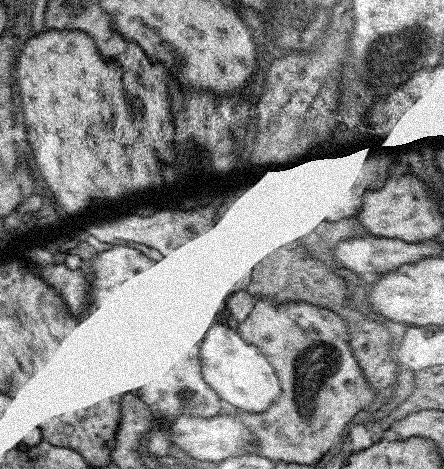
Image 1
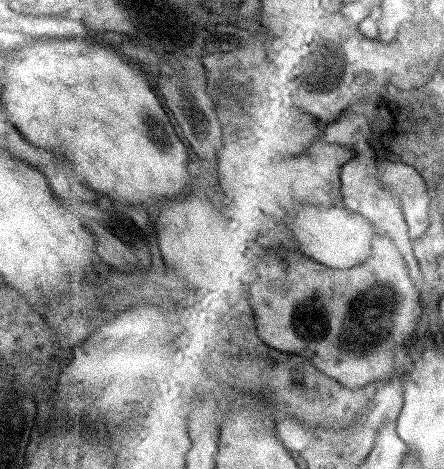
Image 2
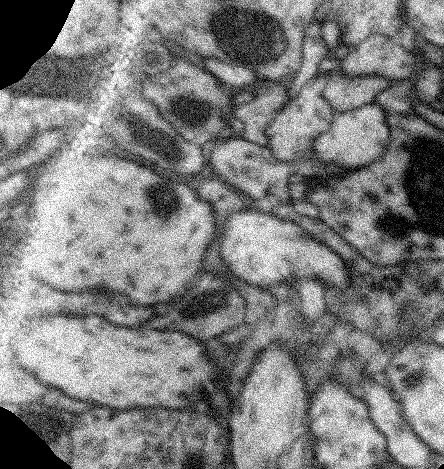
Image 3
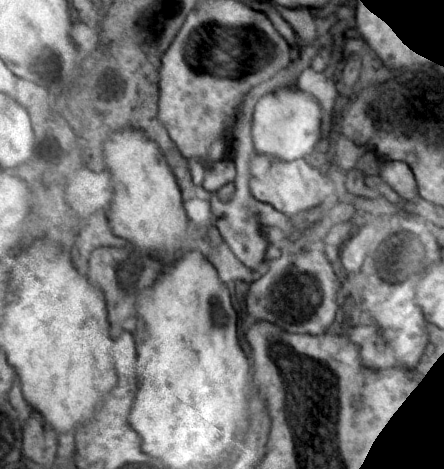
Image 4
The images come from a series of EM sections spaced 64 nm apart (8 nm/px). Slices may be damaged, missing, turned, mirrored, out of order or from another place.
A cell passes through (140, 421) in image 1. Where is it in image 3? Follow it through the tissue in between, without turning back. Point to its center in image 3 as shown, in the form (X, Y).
(314, 54)

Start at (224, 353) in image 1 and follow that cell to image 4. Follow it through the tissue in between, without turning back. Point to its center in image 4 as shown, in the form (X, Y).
(286, 122)

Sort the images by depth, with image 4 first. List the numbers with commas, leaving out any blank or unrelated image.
4, 3, 2, 1

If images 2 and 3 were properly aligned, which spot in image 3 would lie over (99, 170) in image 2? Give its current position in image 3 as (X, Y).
(134, 284)

